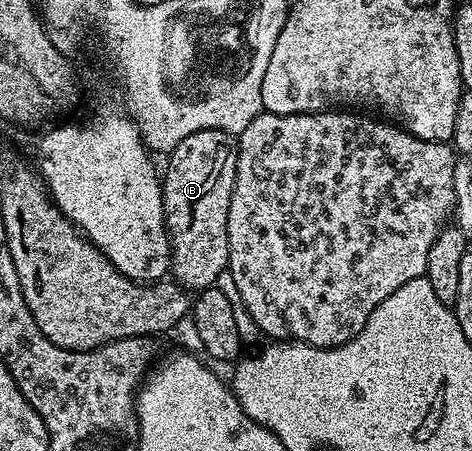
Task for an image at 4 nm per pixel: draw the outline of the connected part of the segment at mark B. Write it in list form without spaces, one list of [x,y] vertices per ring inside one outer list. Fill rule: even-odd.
[[[220,129],[197,131],[171,150],[167,161],[167,173],[162,174],[163,210],[167,224],[167,236],[171,239],[170,276],[188,291],[202,291],[214,286],[221,271],[227,268],[229,259],[229,203],[233,199],[233,187],[237,175],[239,142],[234,136]]]

